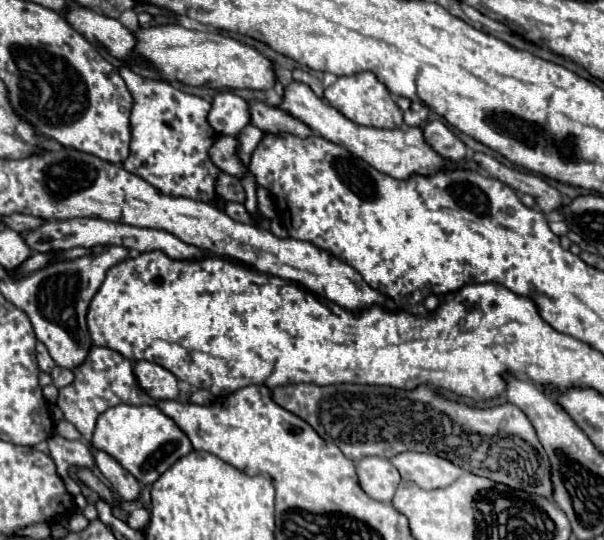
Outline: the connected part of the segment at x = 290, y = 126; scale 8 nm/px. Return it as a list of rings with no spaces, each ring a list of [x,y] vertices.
[[[249,101],[249,113],[251,113],[251,125],[259,127],[261,131],[271,131],[271,133],[291,133],[295,137],[309,137],[311,129],[283,111],[281,107],[269,105],[265,101]]]

